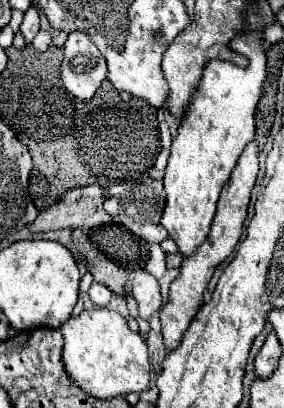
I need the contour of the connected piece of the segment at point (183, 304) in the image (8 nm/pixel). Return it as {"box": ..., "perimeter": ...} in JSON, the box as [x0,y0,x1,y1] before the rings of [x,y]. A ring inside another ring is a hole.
{"box":[160,141,260,351],"perimeter":[[[250,141],[246,145],[246,149],[242,151],[228,183],[224,185],[222,193],[220,193],[220,199],[218,199],[218,211],[216,211],[216,217],[214,217],[214,223],[212,223],[212,229],[208,233],[208,241],[204,241],[204,245],[192,253],[192,257],[184,259],[182,261],[182,267],[180,267],[180,275],[174,279],[174,283],[170,285],[170,299],[166,303],[166,307],[160,311],[160,321],[162,321],[162,335],[164,335],[164,341],[166,341],[166,347],[168,351],[176,349],[180,345],[180,339],[184,335],[184,331],[188,329],[192,317],[196,315],[196,311],[200,309],[202,301],[204,301],[204,293],[206,293],[206,287],[208,287],[208,281],[212,279],[212,273],[214,269],[226,259],[232,255],[236,243],[240,241],[240,235],[242,235],[242,225],[244,225],[244,219],[246,219],[246,211],[248,211],[248,203],[250,203],[250,191],[256,183],[256,175],[260,171],[260,165],[258,165],[258,145],[256,141]]]}

